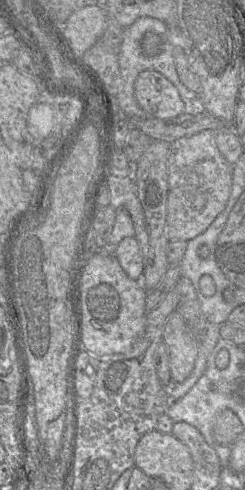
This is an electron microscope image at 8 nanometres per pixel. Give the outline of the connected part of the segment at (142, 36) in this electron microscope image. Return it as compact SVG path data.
M141 17L131 26L124 28L118 63L119 72L116 77L114 99L118 108L125 114L131 112L131 106L133 106L135 80L145 70L160 72L176 86L184 103L186 114L200 114L206 111L203 94L197 94L187 88L178 76L173 56L173 46L169 39L169 27L163 21L153 17Z

